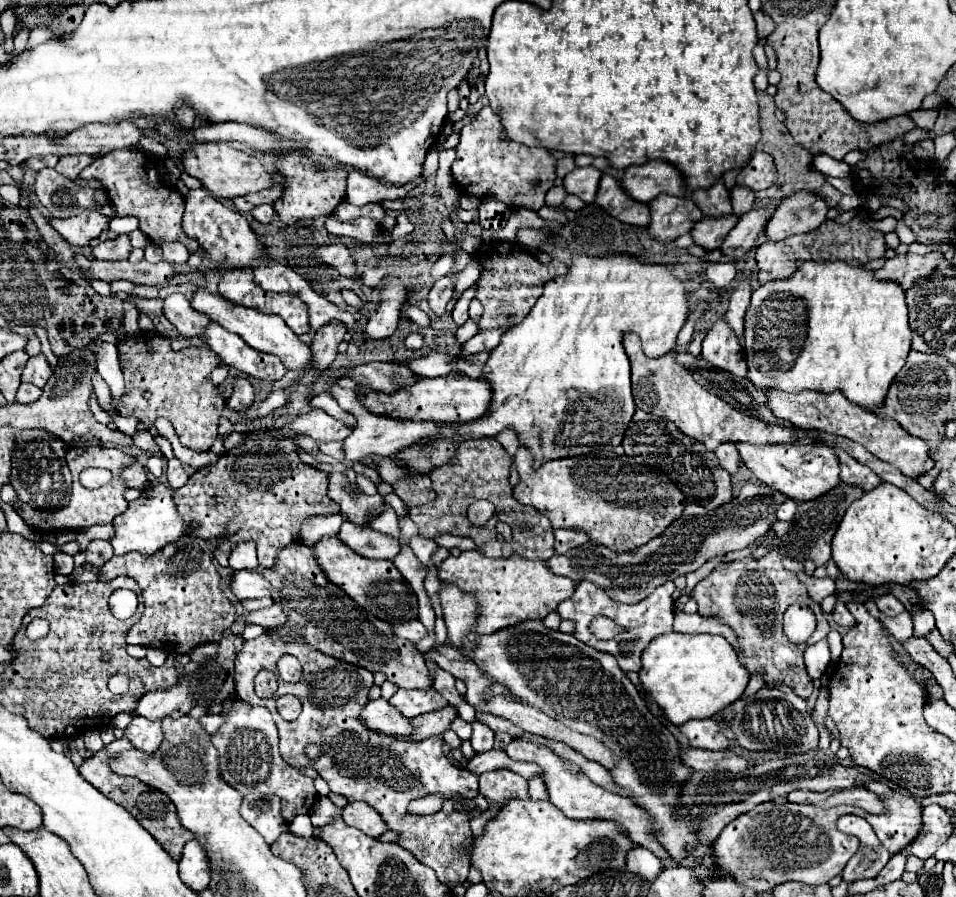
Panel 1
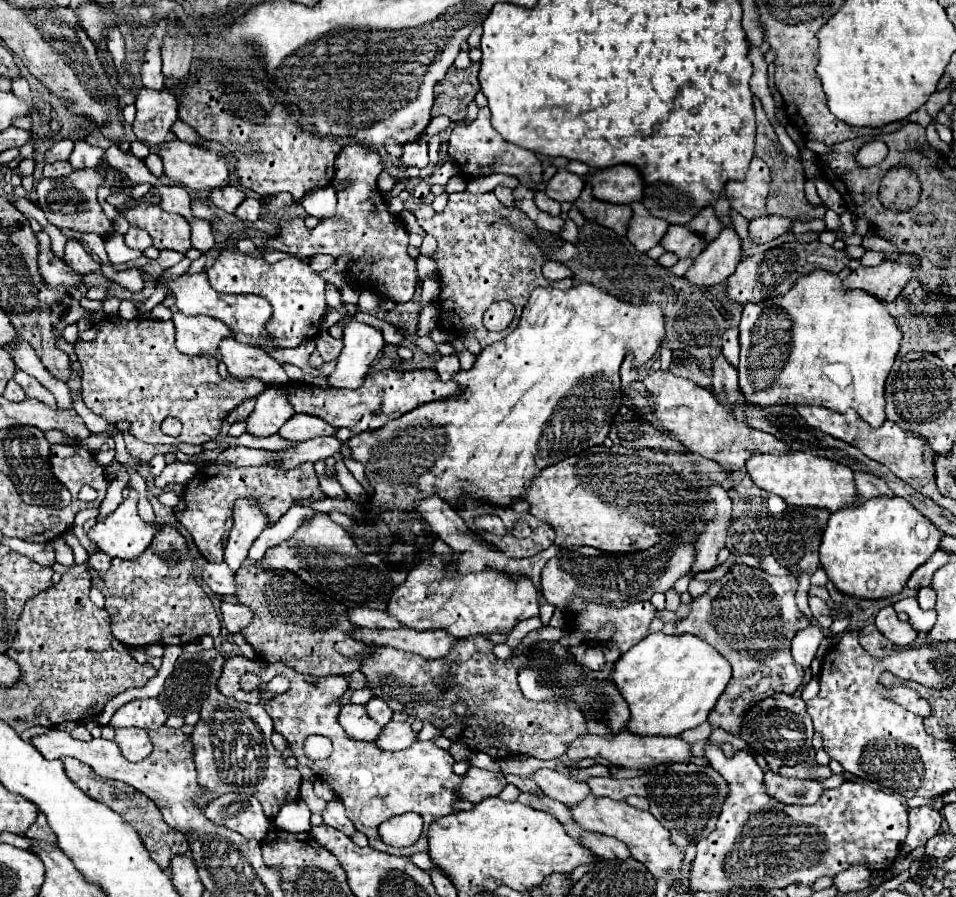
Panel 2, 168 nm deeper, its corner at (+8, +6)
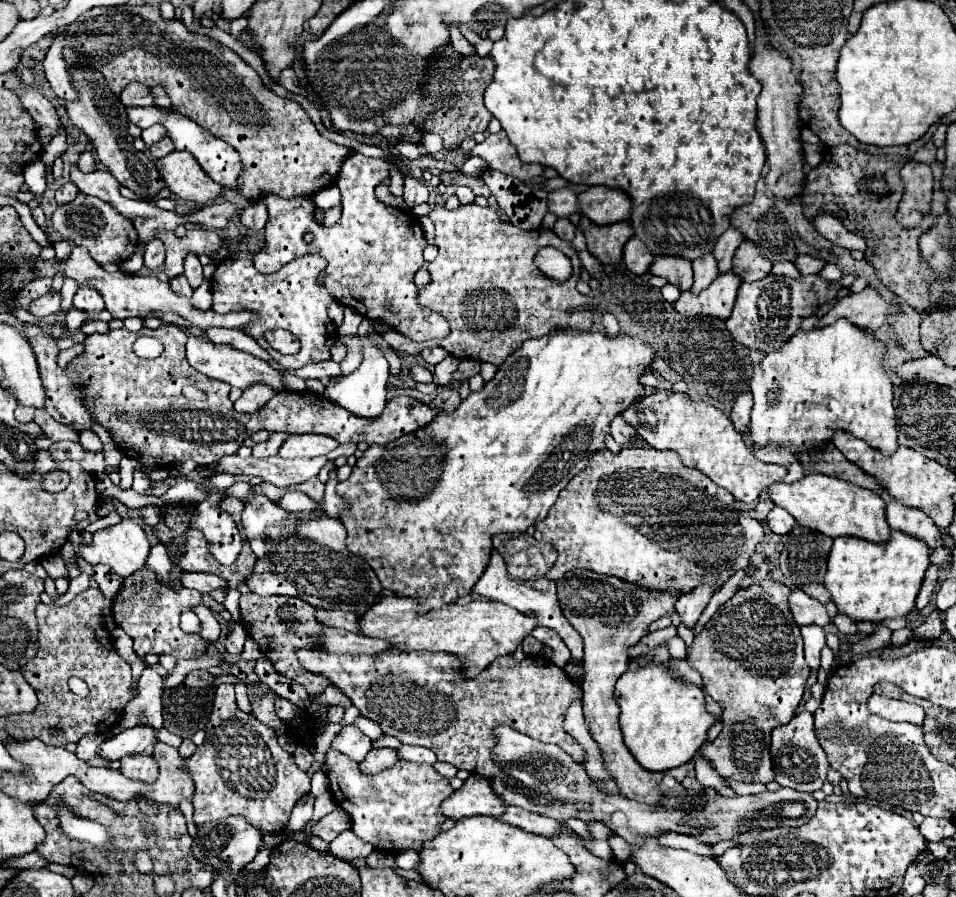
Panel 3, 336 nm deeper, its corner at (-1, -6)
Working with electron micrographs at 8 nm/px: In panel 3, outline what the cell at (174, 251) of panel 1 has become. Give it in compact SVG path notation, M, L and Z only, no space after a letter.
M184 275L174 277L174 279L170 281L170 287L172 287L178 295L182 295L182 297L192 297L192 287L188 285L188 281L186 281Z

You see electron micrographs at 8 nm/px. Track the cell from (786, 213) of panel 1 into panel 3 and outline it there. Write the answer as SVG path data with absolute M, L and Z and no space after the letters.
M744 241L736 249L734 261L732 261L732 271L736 275L740 275L744 283L764 279L770 273L770 269L772 269L772 263L760 255L760 251L758 251L758 247L754 247L754 243Z

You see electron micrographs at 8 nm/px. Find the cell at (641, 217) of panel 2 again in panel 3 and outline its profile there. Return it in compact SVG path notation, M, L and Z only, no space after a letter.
M632 237L626 247L624 247L624 257L622 263L626 265L628 271L636 273L636 275L644 275L652 263L654 255L650 255L650 251L646 249L646 245L642 245L642 241L638 237Z

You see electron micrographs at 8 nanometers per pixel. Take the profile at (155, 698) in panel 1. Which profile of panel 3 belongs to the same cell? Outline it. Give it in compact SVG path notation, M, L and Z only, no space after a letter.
M136 725L112 739L106 739L98 747L98 757L102 757L104 761L116 761L126 755L152 755L154 741L156 741L154 727Z

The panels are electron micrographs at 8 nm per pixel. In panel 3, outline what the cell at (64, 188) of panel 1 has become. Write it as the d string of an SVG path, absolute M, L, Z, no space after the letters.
M78 193L78 197L72 203L58 207L50 221L52 221L52 227L64 239L86 247L92 259L98 261L100 265L106 265L106 263L120 265L120 261L126 261L138 247L138 235L132 225L132 219L126 219L124 215L114 211L114 207L108 207L108 203L98 197Z

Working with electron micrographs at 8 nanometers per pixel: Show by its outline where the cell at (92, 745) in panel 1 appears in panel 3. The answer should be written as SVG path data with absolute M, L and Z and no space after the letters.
M84 735L80 741L78 741L78 747L76 747L76 755L82 759L82 761L88 761L92 757L96 757L96 749L98 745L102 743L102 735Z

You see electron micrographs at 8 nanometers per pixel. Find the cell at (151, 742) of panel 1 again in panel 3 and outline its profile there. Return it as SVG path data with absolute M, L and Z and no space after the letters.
M130 755L120 761L122 775L142 783L154 783L158 779L158 763L150 755Z

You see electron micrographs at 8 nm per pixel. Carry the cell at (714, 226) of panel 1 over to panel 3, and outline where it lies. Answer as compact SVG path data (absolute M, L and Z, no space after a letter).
M654 257L650 269L652 275L664 277L668 283L676 285L680 291L692 287L692 263L678 257Z

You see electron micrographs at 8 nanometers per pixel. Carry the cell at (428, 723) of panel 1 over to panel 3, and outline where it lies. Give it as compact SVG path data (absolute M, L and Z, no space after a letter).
M372 749L366 755L366 759L360 763L360 771L366 775L374 775L392 767L396 759L398 759L398 753L394 749Z

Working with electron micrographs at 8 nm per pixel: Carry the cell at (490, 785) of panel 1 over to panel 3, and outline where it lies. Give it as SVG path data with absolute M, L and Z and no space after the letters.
M470 775L464 785L454 791L454 795L446 799L446 803L442 803L442 815L456 821L472 815L500 817L504 809L504 801L492 791L488 779L480 775Z

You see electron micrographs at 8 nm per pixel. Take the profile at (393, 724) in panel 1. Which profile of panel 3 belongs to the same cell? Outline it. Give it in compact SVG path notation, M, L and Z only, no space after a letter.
M346 725L332 741L334 751L340 751L342 755L354 759L354 761L362 761L366 757L366 753L372 749L372 741L354 725Z

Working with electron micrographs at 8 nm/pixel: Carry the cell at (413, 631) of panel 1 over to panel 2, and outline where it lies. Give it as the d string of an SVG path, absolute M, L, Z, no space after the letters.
M355 607L349 611L349 619L359 627L369 629L401 629L401 621L387 611L375 611L369 607Z

